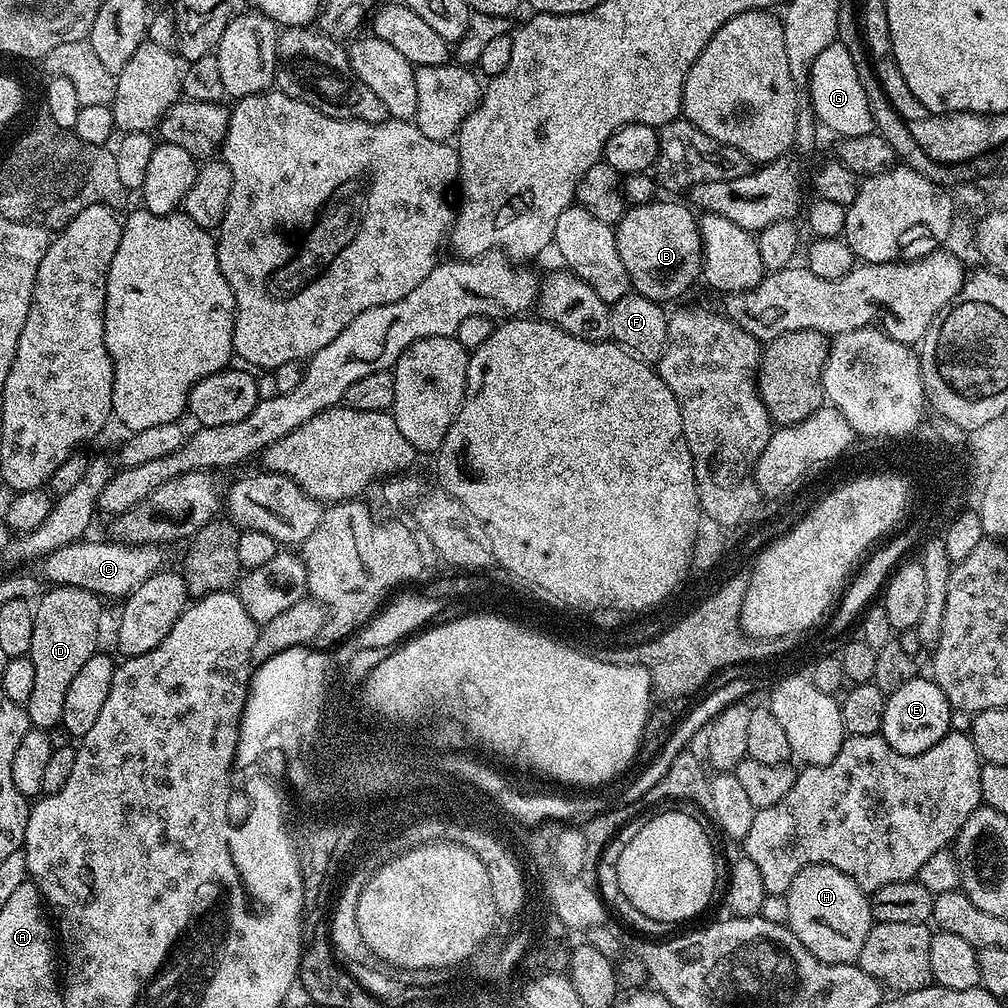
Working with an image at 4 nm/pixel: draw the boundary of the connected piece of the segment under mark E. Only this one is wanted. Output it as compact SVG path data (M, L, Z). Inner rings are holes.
M931 678L907 680L887 693L879 735L894 750L898 750L898 754L922 754L950 731L952 712L946 694L942 694Z

